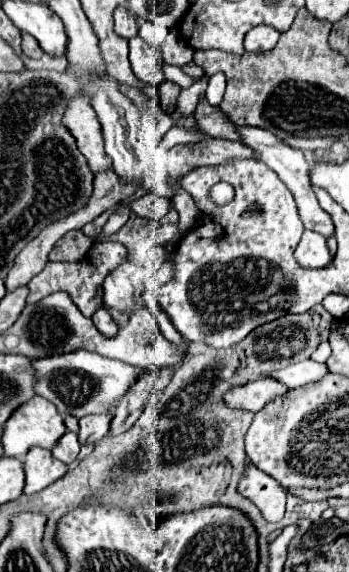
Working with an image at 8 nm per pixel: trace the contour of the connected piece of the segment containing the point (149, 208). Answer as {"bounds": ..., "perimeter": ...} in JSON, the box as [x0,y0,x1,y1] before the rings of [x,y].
{"bounds":[131,193,171,221],"perimeter":[[[147,193],[147,195],[143,195],[143,197],[139,197],[131,203],[131,211],[135,215],[155,219],[155,221],[165,217],[169,207],[171,207],[171,199],[169,197],[159,197],[155,193]]]}

